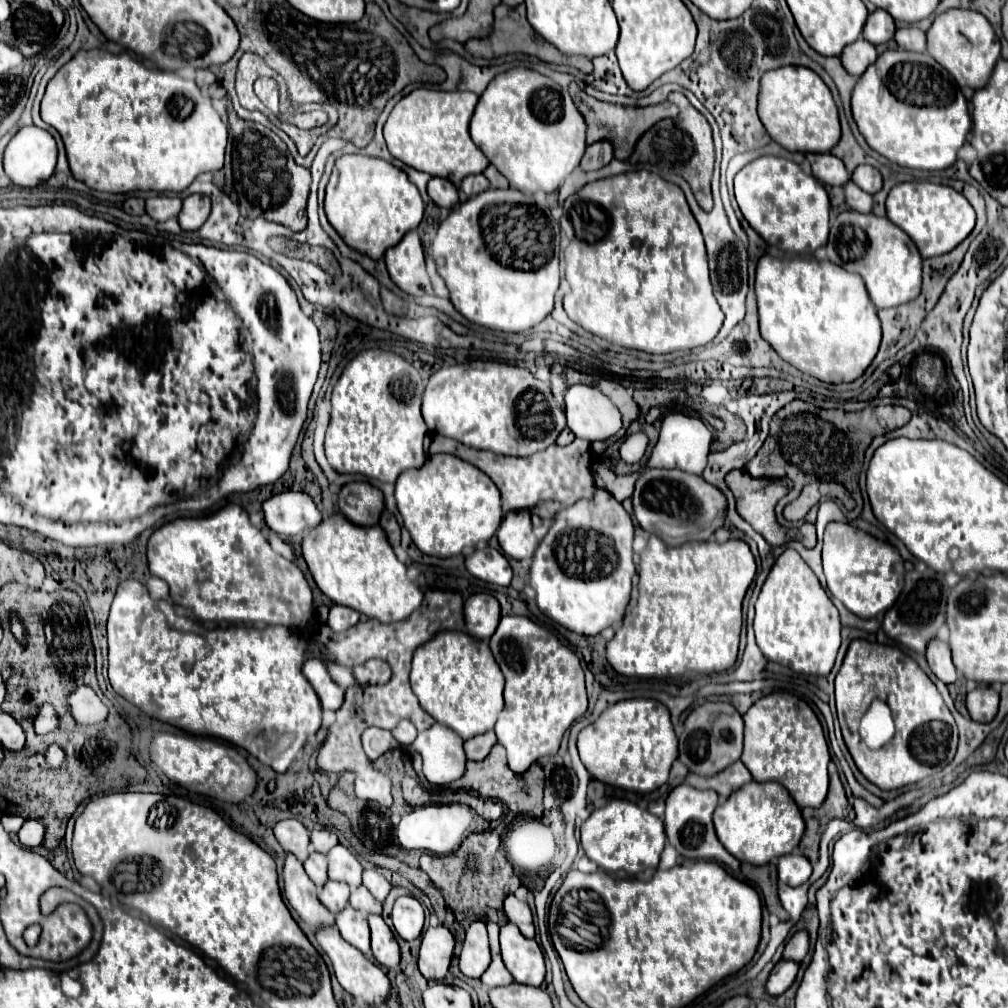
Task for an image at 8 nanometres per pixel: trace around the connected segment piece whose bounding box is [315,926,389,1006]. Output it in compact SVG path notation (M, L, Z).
M319 926L315 930L315 938L317 938L319 946L325 950L325 954L329 956L339 984L349 994L353 994L357 1002L373 1006L373 1002L377 998L385 998L387 996L387 992L389 992L389 978L373 962L369 962L361 952L357 952L357 948L353 948L349 942L345 942L335 926Z

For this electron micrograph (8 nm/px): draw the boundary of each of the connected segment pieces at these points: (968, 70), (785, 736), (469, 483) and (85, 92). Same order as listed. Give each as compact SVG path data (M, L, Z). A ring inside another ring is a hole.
M947 10L939 16L935 16L931 28L927 30L927 52L937 62L941 62L941 66L945 66L945 70L955 78L955 82L961 88L969 86L969 88L977 90L977 88L983 88L987 84L987 80L993 72L993 66L1001 56L1001 42L997 38L993 26L989 24L989 20L985 16L981 16L979 12L975 12L975 10Z
M773 692L759 698L743 716L745 748L741 762L749 768L757 782L783 784L799 808L819 808L827 798L829 788L829 748L823 736L821 722L811 706L789 692Z
M449 454L429 456L427 462L419 470L403 472L395 484L395 500L403 516L403 526L409 530L415 546L423 554L437 556L437 558L451 558L451 556L461 554L463 548L467 546L475 546L481 540L487 542L497 532L503 518L501 496L493 480L489 480L489 476L485 476L473 464L457 456L449 456Z
M103 48L79 50L49 80L41 100L41 118L63 138L73 176L99 192L183 192L199 174L223 168L227 146L227 126L193 80L183 80L173 72L147 68L129 54L111 54Z

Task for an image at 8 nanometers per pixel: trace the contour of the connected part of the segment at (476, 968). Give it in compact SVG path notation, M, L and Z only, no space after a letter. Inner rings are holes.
M473 922L467 928L463 950L459 956L459 970L469 978L479 978L489 966L489 942L485 922Z

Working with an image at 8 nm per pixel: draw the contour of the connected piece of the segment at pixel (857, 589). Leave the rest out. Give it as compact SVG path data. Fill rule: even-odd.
M831 522L823 536L823 570L829 592L859 618L875 618L887 612L903 588L903 560L887 542L853 528L845 522Z

